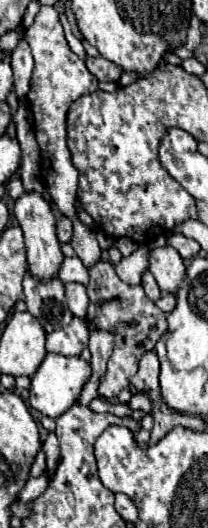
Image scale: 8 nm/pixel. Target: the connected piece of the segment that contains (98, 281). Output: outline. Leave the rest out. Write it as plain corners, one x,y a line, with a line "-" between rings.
98,260
94,266
88,268
88,274
90,282
86,284
86,292
90,298
90,306
86,314
86,324
90,330
104,330
114,334
114,352
108,360
106,376
98,388
98,396
112,400
130,386
130,378
138,370
138,360
142,358
142,354
150,352
158,338
166,332
166,314
146,296
142,286
122,282
116,276
112,264

